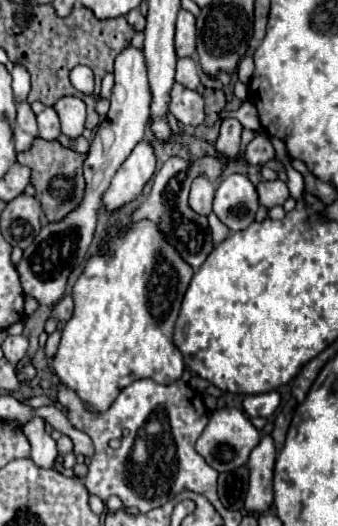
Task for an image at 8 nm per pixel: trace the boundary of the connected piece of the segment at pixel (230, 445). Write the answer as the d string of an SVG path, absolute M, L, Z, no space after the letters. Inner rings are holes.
M221 409L211 413L209 423L205 427L205 431L201 433L195 449L197 453L219 473L229 471L229 469L237 469L241 465L247 463L249 453L253 451L253 447L261 441L259 431L251 425L251 421L247 419L247 415L239 409Z

